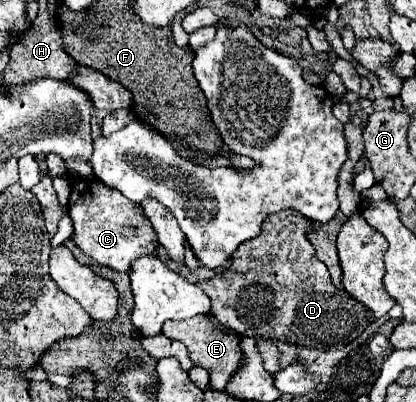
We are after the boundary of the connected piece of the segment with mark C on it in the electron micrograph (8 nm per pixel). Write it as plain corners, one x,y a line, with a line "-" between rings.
47,154
47,166
51,176
67,178
71,184
69,194
69,216
73,220
73,242
77,248
101,266
117,272
131,272
131,262
143,254
157,254
157,232
147,220
141,204
133,204
115,188
105,186
97,178
71,178
63,160
55,154

